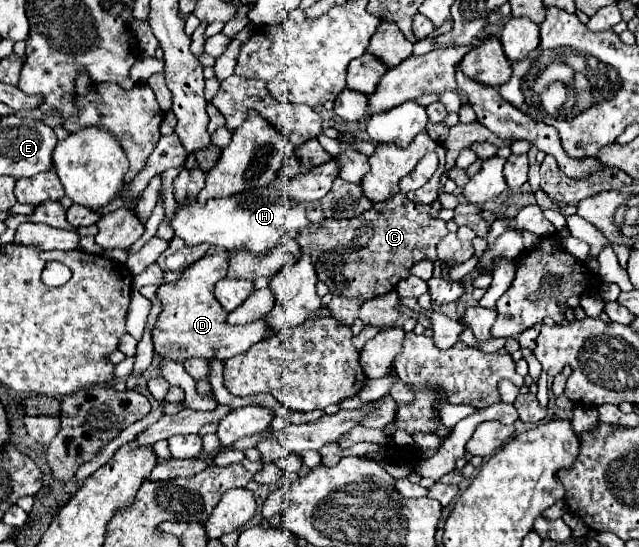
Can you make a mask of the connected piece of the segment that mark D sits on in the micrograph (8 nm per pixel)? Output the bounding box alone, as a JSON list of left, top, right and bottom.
[152,253,268,363]

